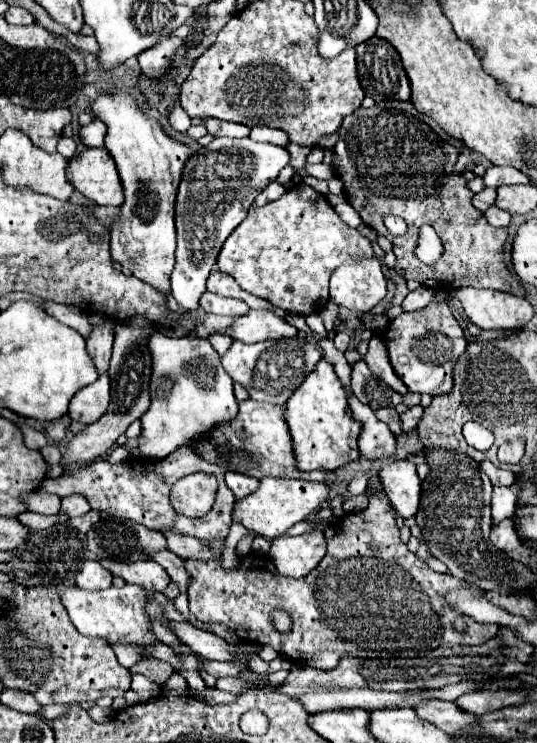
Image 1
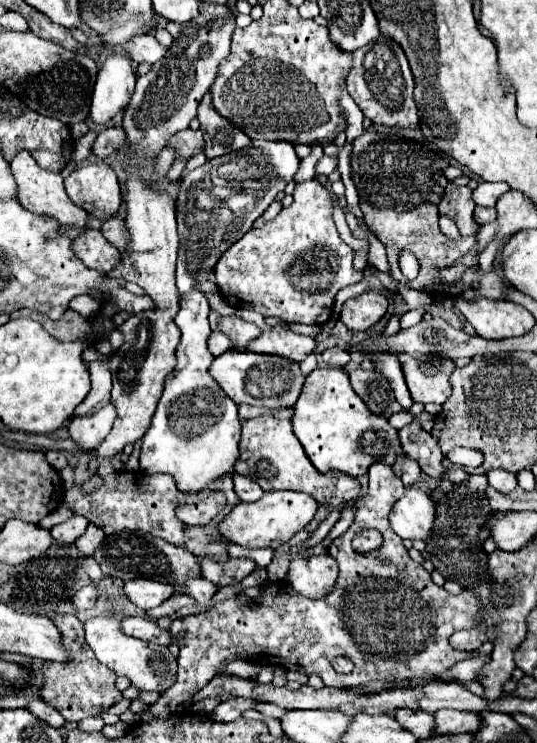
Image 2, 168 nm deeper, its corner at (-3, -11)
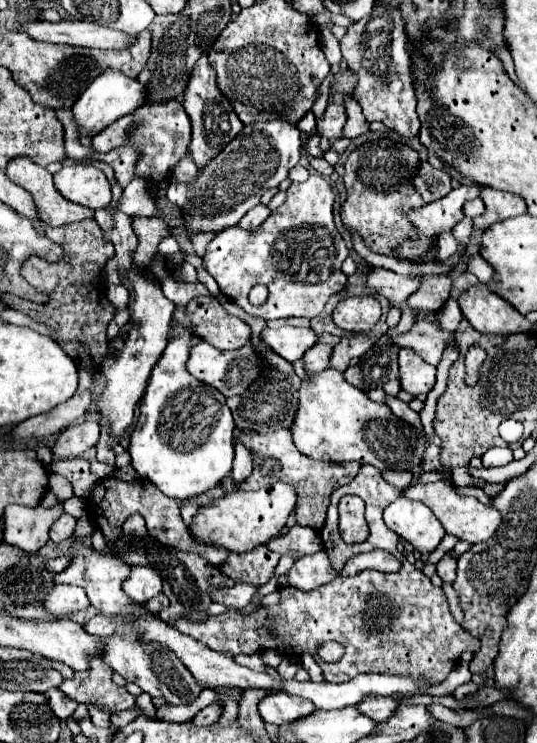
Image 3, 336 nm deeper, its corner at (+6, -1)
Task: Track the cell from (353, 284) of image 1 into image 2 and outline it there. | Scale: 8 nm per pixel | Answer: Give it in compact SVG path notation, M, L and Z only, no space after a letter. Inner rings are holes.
M370 289L358 297L348 299L342 305L340 321L352 331L366 331L382 319L386 309L388 309L386 297L380 291Z

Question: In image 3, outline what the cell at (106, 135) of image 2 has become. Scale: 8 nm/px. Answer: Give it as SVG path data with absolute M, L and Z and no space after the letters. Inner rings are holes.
M165 101L165 105L145 105L137 109L133 115L121 117L113 125L109 125L105 131L97 133L91 143L97 153L109 153L125 145L125 141L127 145L133 145L133 149L139 151L137 169L143 169L143 171L137 171L135 177L161 183L171 177L171 169L187 153L187 147L191 141L191 121L179 101Z

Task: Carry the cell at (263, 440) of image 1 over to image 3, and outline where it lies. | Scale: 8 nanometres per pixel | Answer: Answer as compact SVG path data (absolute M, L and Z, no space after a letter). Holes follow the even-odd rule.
M279 429L273 433L255 433L255 431L239 431L237 439L253 451L253 473L247 481L237 483L237 489L261 489L265 483L281 481L297 491L297 507L295 507L295 517L297 523L303 527L313 527L321 529L325 525L327 517L327 507L329 507L329 497L331 493L347 485L359 471L359 463L327 463L327 461L315 461L305 457L295 445L289 429Z

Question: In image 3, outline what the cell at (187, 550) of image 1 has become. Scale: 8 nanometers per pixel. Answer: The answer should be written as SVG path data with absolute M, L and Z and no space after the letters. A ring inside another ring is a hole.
M261 545L241 555L229 553L229 559L221 567L221 571L235 583L249 583L253 587L261 587L271 579L279 557L279 553L273 553L265 545Z

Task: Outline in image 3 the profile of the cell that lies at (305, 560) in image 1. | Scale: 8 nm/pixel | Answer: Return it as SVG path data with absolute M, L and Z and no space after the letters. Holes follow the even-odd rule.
M319 551L315 555L301 557L299 561L295 561L287 577L289 577L291 587L297 587L299 591L313 591L333 581L335 575L337 571L331 567L327 553Z

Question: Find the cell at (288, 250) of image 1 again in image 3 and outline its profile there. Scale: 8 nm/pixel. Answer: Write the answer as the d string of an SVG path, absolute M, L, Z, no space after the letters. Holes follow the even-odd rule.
M311 173L311 177L305 183L291 183L291 187L287 189L285 203L277 211L273 211L267 217L267 221L257 227L257 231L243 231L239 227L229 227L217 233L207 247L207 253L203 257L203 267L217 281L219 289L251 315L263 319L317 317L323 311L327 299L339 293L347 285L347 275L341 271L341 263L347 257L347 247L333 223L333 201L335 193L319 173ZM255 285L265 285L269 289L269 297L261 307L251 305L247 299L251 287Z

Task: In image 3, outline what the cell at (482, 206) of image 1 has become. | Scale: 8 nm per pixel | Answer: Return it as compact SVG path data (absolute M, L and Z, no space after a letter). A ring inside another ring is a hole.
M477 197L477 199L473 199L473 201L467 201L465 207L463 207L463 211L465 211L467 217L477 217L477 215L481 215L481 213L485 211L485 205L483 205L483 201Z

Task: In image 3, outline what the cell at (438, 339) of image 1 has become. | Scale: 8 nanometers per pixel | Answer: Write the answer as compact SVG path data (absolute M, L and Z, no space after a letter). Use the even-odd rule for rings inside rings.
M403 347L399 351L399 383L413 397L427 395L435 385L435 367L425 363L413 349Z

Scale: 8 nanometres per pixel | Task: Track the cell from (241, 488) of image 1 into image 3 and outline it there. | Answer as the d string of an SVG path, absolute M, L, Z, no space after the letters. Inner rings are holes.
M239 441L235 443L235 463L233 463L233 481L245 481L251 475L253 469L253 453L249 453L249 449L245 449L245 445L241 445Z

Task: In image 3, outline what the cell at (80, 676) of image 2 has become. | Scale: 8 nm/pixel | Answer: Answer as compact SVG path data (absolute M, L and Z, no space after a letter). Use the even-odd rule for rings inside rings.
M93 657L87 671L79 671L73 679L65 679L59 689L67 697L79 703L97 705L107 713L119 713L135 707L135 697L125 687L117 687L111 681L111 675L113 669L109 669L109 665L105 665L101 659Z

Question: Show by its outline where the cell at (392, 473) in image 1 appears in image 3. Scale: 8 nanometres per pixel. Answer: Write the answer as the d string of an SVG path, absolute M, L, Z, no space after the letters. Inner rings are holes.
M401 495L383 513L385 525L409 541L419 553L433 553L441 543L445 529L429 507Z

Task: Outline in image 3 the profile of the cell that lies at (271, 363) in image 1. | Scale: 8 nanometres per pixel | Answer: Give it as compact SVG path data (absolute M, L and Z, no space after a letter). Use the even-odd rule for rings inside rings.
M201 341L191 349L189 361L187 361L187 369L193 377L197 377L199 381L219 389L225 397L233 397L233 395L241 395L247 385L251 385L257 375L259 375L259 367L255 363L255 351L251 349L251 345L245 345L241 349L235 351L219 351L213 345Z

